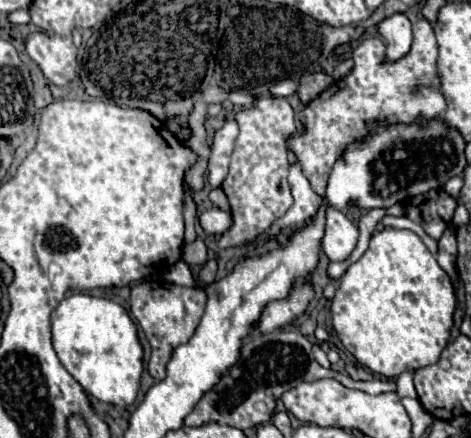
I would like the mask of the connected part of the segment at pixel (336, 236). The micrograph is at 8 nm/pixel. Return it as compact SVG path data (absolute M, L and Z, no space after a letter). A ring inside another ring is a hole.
M328 208L326 214L328 220L326 220L326 234L322 238L322 250L334 262L348 260L358 242L358 228L338 210Z

